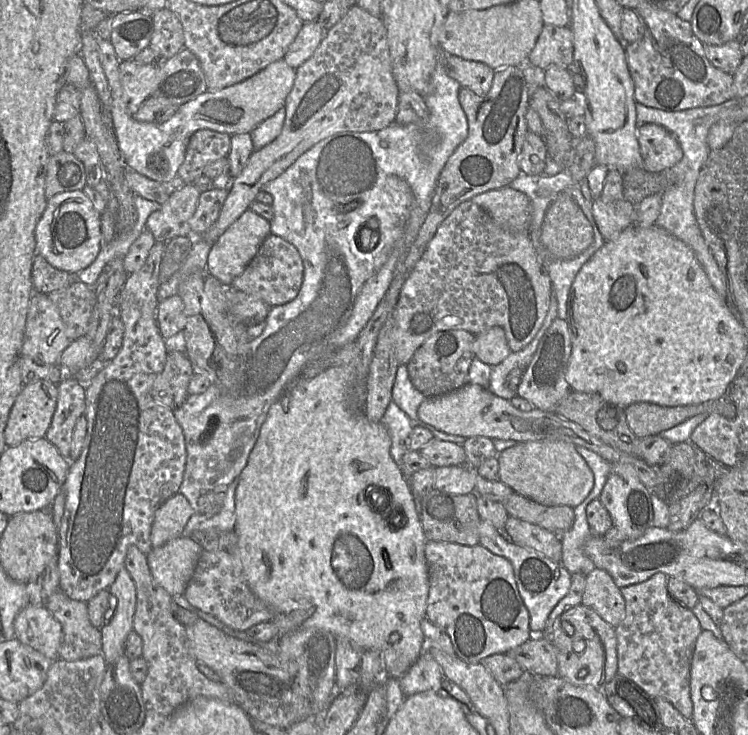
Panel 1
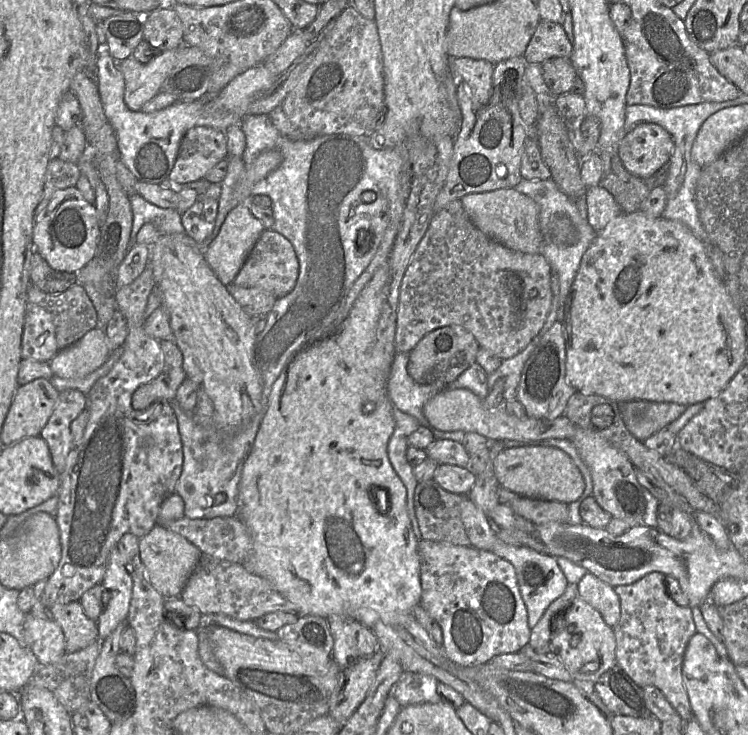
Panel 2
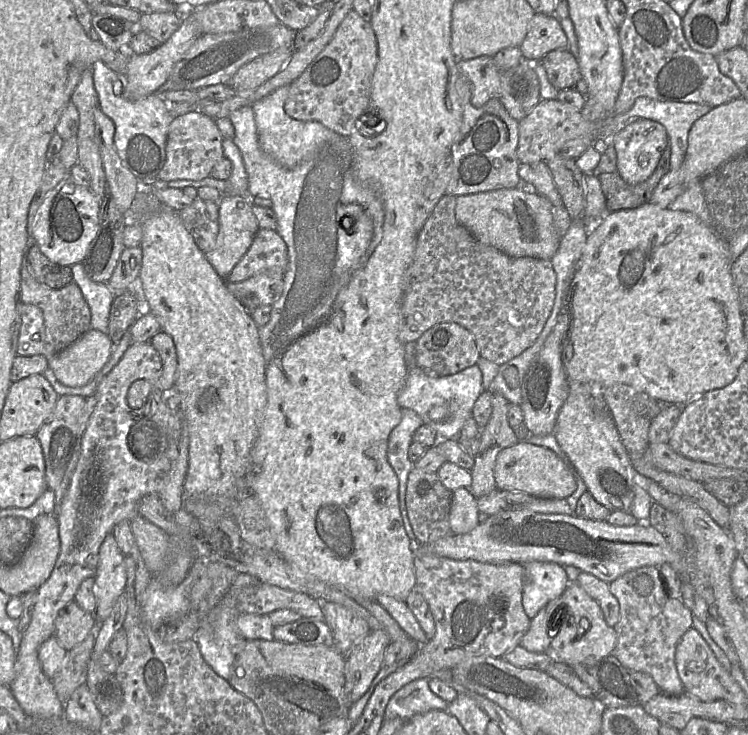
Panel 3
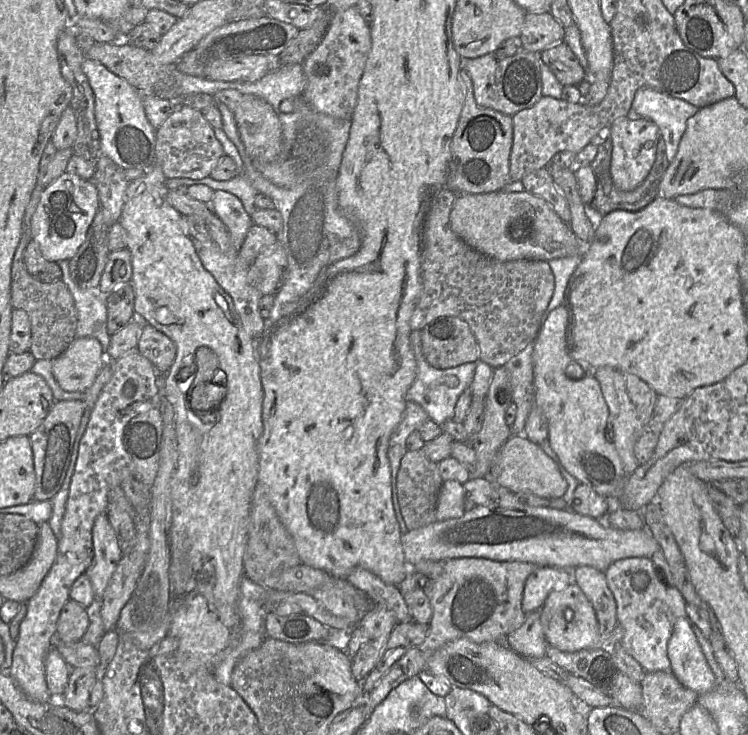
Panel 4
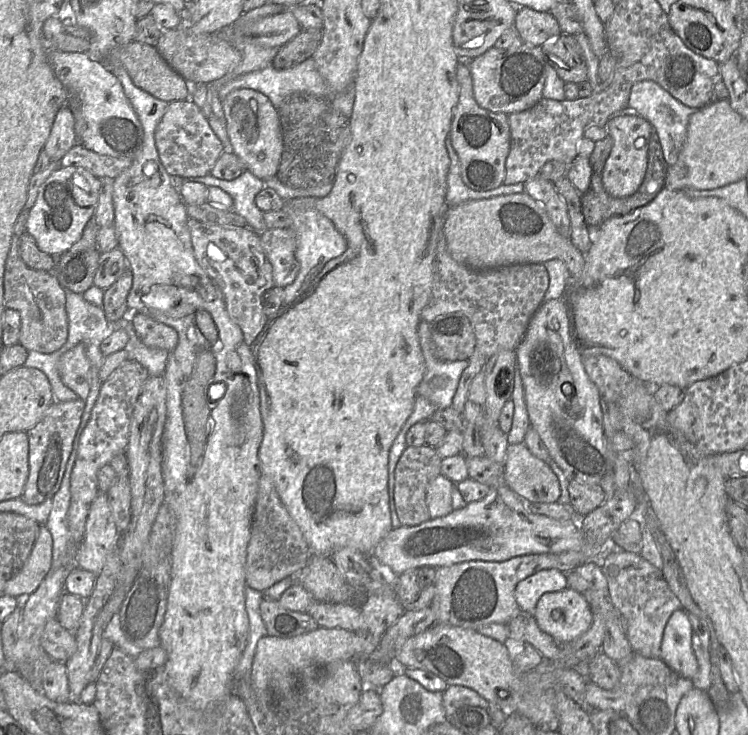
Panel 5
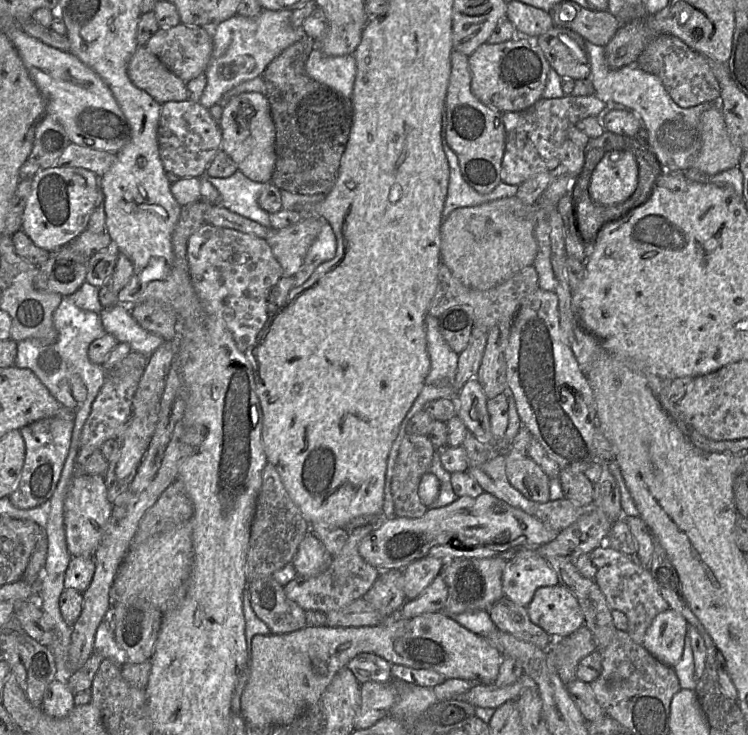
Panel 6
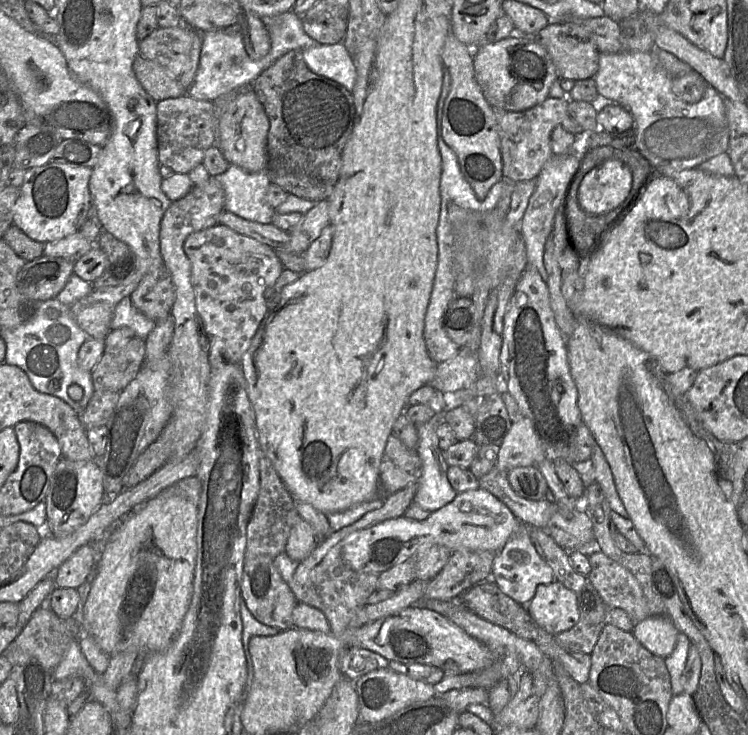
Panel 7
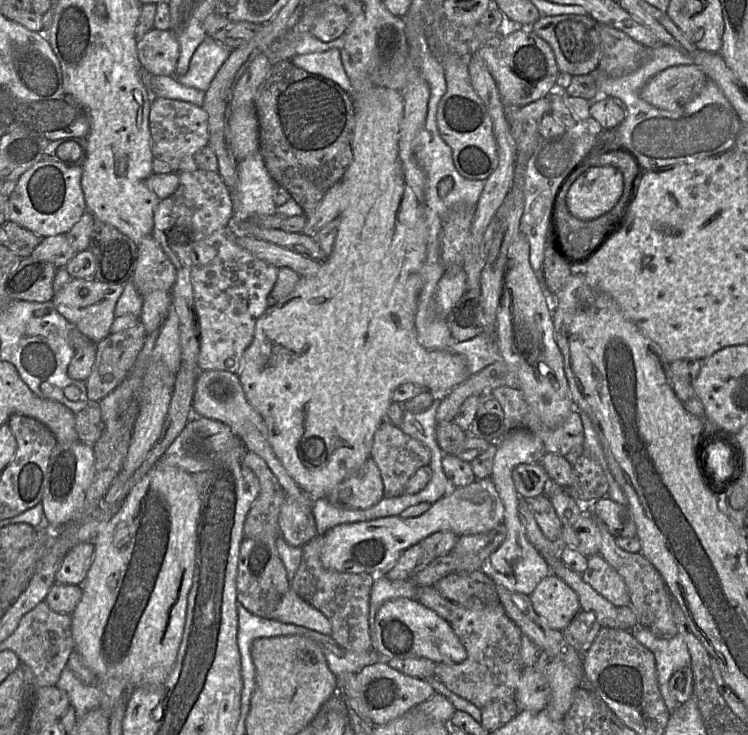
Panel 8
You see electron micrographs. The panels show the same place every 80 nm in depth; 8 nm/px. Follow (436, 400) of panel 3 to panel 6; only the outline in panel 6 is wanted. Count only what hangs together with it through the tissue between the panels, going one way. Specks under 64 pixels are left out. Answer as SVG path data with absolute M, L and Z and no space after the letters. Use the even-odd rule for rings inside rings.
M430 314L425 319L425 330L427 349L431 362L425 384L453 384L458 367L459 354L450 349L440 332L438 319Z

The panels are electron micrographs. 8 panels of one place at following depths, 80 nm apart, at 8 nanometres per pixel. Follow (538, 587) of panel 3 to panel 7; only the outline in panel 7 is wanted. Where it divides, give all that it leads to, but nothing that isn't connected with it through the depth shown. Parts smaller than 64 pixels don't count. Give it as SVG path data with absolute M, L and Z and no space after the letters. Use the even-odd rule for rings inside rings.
M523 522L520 523L505 546L495 555L491 570L491 580L501 591L525 607L531 602L539 585L549 584L555 580L551 567L539 555L530 539L528 528Z

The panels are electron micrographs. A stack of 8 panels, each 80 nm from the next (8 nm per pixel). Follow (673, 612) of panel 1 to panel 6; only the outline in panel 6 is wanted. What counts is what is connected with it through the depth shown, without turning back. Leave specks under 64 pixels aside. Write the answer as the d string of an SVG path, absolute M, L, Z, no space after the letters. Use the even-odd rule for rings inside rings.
M607 544L596 548L589 556L597 568L594 581L604 594L608 605L612 610L619 610L626 615L629 636L635 643L642 645L645 633L654 618L669 609L649 569L633 556L617 551Z

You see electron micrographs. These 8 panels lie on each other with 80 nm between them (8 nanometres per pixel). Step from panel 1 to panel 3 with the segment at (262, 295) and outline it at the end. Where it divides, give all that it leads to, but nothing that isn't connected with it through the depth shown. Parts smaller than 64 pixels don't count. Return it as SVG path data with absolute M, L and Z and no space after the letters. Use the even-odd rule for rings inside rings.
M259 228L251 246L227 277L227 282L242 282L258 274L284 278L287 266L288 249L283 238L276 230Z

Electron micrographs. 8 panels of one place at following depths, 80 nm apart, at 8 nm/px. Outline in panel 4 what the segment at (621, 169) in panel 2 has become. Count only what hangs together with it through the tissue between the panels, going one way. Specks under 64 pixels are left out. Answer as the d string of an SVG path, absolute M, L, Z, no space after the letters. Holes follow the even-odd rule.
M662 137L658 139L655 162L648 176L636 189L632 191L622 191L614 185L610 175L611 157L612 143L610 139L607 138L602 144L597 146L596 157L590 164L596 177L596 192L588 209L594 209L603 216L615 210L639 211L658 197L660 182L670 165L667 159L666 145Z

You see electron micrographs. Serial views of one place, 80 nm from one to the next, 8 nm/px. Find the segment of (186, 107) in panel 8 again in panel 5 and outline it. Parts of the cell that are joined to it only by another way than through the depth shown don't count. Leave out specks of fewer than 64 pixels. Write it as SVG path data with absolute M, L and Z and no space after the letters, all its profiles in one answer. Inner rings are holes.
M190 99L169 102L155 133L160 160L170 176L196 178L210 173L224 152L221 140L212 130L208 118Z

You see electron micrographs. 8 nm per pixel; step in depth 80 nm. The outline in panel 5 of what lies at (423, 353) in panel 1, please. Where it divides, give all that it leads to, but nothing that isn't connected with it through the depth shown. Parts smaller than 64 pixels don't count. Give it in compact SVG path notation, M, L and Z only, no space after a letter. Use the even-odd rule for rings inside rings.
M462 312L437 317L430 323L434 354L442 361L468 360L476 347L469 318Z

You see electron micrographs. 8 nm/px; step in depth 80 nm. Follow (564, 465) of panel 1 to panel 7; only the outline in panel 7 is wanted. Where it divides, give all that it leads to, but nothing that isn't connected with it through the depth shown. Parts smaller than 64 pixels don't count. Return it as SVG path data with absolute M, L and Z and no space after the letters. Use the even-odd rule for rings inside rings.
M537 466L515 467L508 472L508 480L514 491L529 500L546 497L547 482Z

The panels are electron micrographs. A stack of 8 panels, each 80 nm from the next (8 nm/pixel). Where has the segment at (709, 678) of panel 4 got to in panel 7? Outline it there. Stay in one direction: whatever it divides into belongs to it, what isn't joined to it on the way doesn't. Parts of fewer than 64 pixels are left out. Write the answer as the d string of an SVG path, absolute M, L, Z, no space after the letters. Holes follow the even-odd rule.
M649 616L632 630L634 637L651 653L665 659L674 650L678 629L665 616Z

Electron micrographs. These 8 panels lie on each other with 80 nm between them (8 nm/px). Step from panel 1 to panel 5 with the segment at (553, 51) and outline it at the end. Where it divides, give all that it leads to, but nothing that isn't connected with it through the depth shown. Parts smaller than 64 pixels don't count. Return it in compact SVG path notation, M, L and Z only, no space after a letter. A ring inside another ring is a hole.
M528 7L517 8L514 29L520 42L539 48L562 34L550 12L538 12Z

